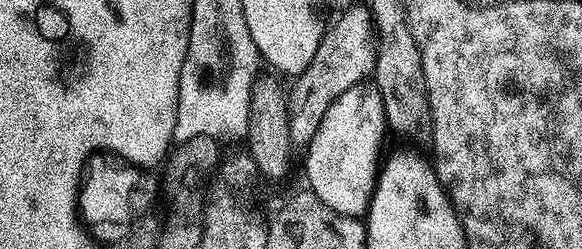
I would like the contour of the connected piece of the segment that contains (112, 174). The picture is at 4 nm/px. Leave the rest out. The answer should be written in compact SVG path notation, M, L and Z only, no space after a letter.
M95 152L90 155L84 167L84 177L80 182L76 203L77 213L87 227L125 227L143 217L153 202L154 178L150 172L109 152Z

